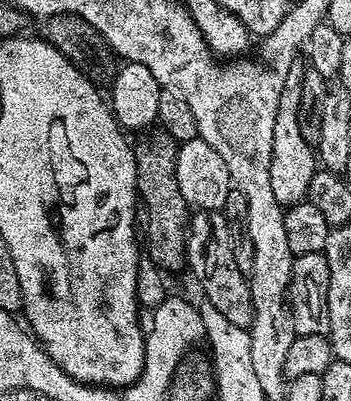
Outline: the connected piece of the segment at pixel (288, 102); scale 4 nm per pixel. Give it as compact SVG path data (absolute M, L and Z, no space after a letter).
M298 58L291 62L285 85L279 94L279 114L275 114L275 139L271 142L271 190L275 190L275 198L282 206L298 204L300 200L306 199L311 178L319 169L314 149L299 131L299 106L303 99L301 88L305 84L306 71L304 59Z

